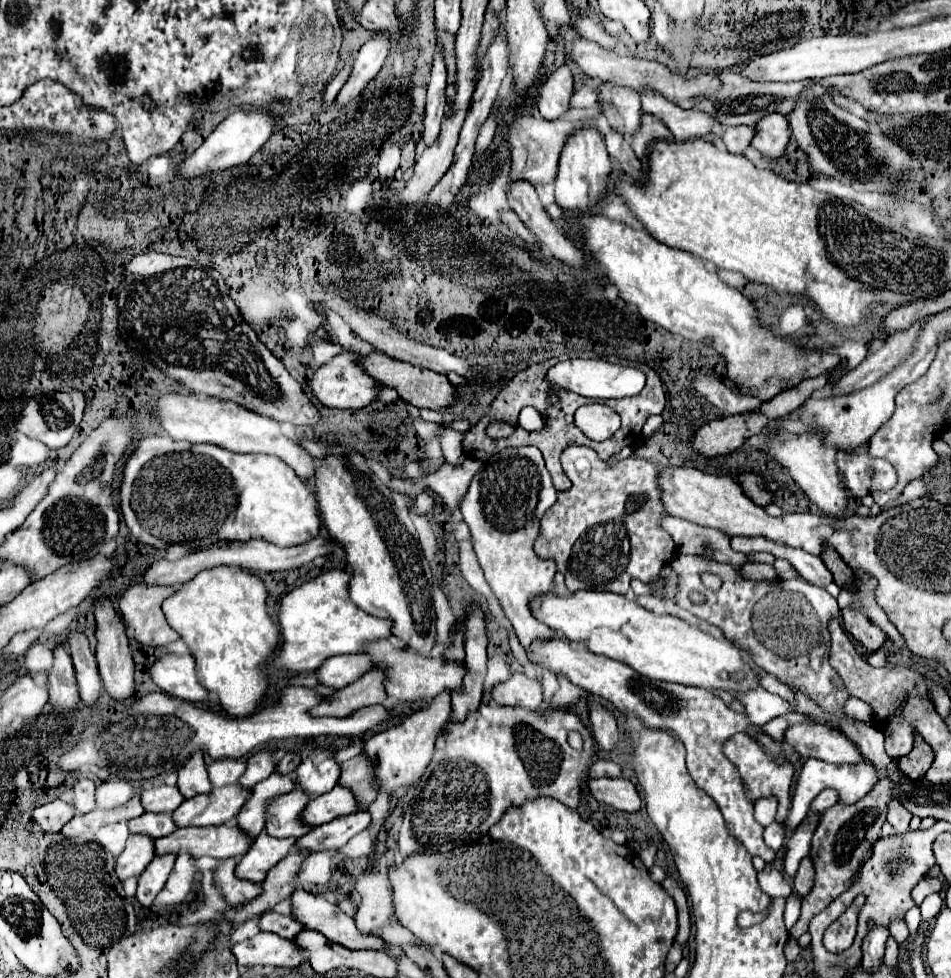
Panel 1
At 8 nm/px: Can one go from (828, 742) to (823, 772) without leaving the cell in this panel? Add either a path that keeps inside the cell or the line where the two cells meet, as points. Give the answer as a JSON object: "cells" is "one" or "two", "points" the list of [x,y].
{"cells":"two","points":[[805,760],[808,760],[809,758],[816,758],[822,761],[827,761],[828,763],[835,763],[836,765],[857,765],[862,764],[865,760]]}

